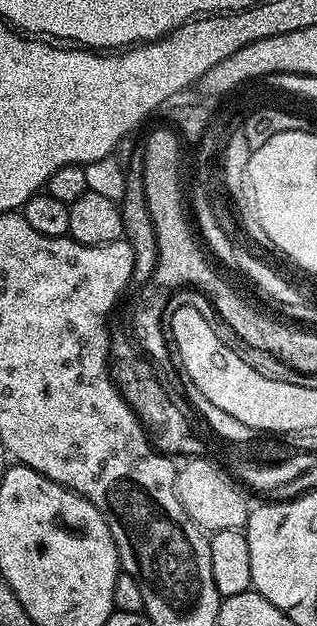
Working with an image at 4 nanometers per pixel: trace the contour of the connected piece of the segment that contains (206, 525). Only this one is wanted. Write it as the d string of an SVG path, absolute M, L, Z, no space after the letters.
M190 456L186 462L177 467L174 475L176 496L180 500L180 508L188 512L188 516L203 531L242 530L250 516L251 503L246 503L247 491L243 489L234 474L224 465L213 462L207 456Z

